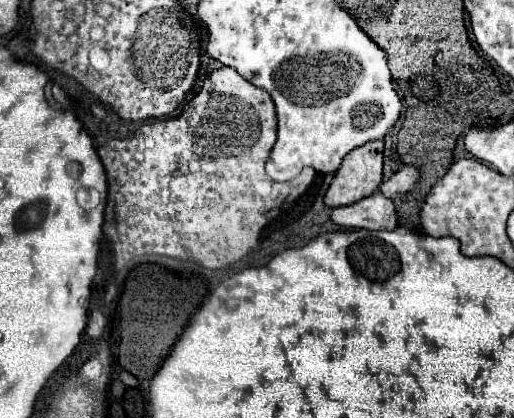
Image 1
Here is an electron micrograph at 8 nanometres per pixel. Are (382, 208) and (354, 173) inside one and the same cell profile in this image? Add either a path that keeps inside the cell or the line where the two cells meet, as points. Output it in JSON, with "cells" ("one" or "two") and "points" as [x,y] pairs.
{"cells":"two","points":[[331,210],[337,207],[352,205],[379,191]]}

